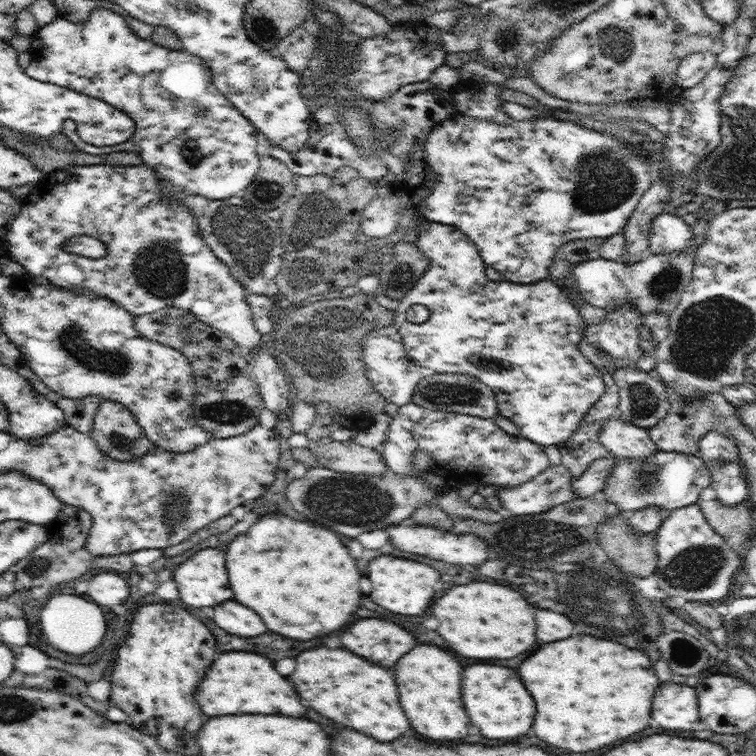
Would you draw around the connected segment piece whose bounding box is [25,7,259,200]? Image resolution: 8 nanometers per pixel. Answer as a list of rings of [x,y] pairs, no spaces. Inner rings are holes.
[[[103,7],[95,8],[85,23],[57,17],[50,24],[37,29],[30,38],[30,47],[26,52],[32,58],[25,69],[30,78],[102,100],[134,120],[134,135],[112,148],[95,147],[84,142],[77,134],[76,124],[66,120],[63,134],[75,144],[78,151],[88,154],[112,151],[139,153],[142,163],[154,169],[163,182],[210,200],[230,198],[245,190],[254,180],[259,169],[256,128],[215,88],[213,74],[199,56],[184,49],[166,50],[151,38],[136,36],[130,30],[126,17]]]

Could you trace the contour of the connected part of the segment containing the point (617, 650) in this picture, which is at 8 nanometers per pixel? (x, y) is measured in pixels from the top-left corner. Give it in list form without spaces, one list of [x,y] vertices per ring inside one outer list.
[[[580,634],[552,644],[542,644],[538,652],[522,662],[518,674],[536,700],[538,712],[532,726],[534,734],[548,744],[566,748],[570,752],[596,750],[648,728],[650,704],[660,684],[658,676],[654,674],[654,664],[646,652],[630,650],[628,646],[610,640]]]

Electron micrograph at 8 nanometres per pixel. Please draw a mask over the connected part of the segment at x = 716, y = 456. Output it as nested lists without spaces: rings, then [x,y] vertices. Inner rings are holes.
[[[711,430],[707,432],[699,442],[699,456],[712,469],[721,460],[740,460],[739,450],[735,440],[727,436],[725,432]]]

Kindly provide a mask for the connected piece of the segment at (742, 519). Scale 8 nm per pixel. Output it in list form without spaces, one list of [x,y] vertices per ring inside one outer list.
[[[717,498],[697,502],[710,526],[725,538],[733,549],[743,551],[755,532],[749,501],[736,506],[726,506]]]

